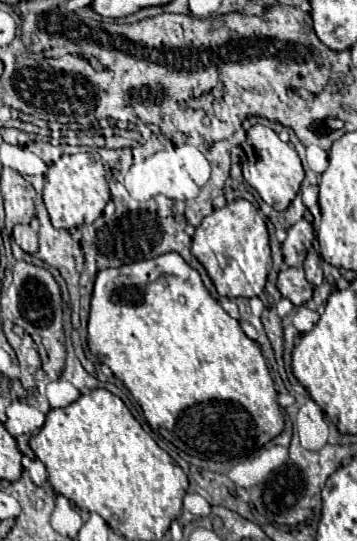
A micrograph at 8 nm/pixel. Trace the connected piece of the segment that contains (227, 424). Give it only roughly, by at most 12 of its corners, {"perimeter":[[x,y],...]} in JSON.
{"perimeter":[[180,254],[100,270],[88,348],[190,456],[284,428]]}

